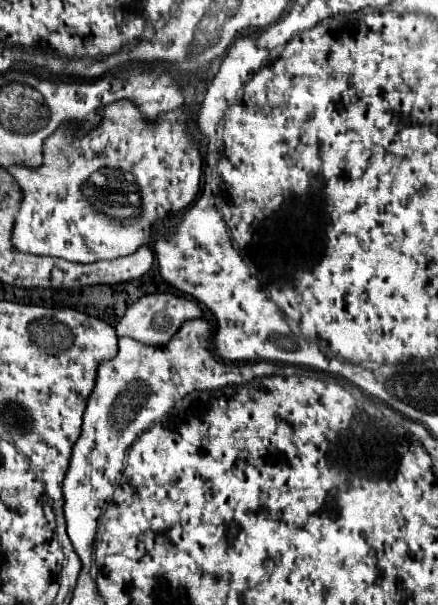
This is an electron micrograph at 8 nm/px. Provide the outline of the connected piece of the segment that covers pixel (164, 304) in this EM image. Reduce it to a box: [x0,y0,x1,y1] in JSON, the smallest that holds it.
[115,293,203,345]

